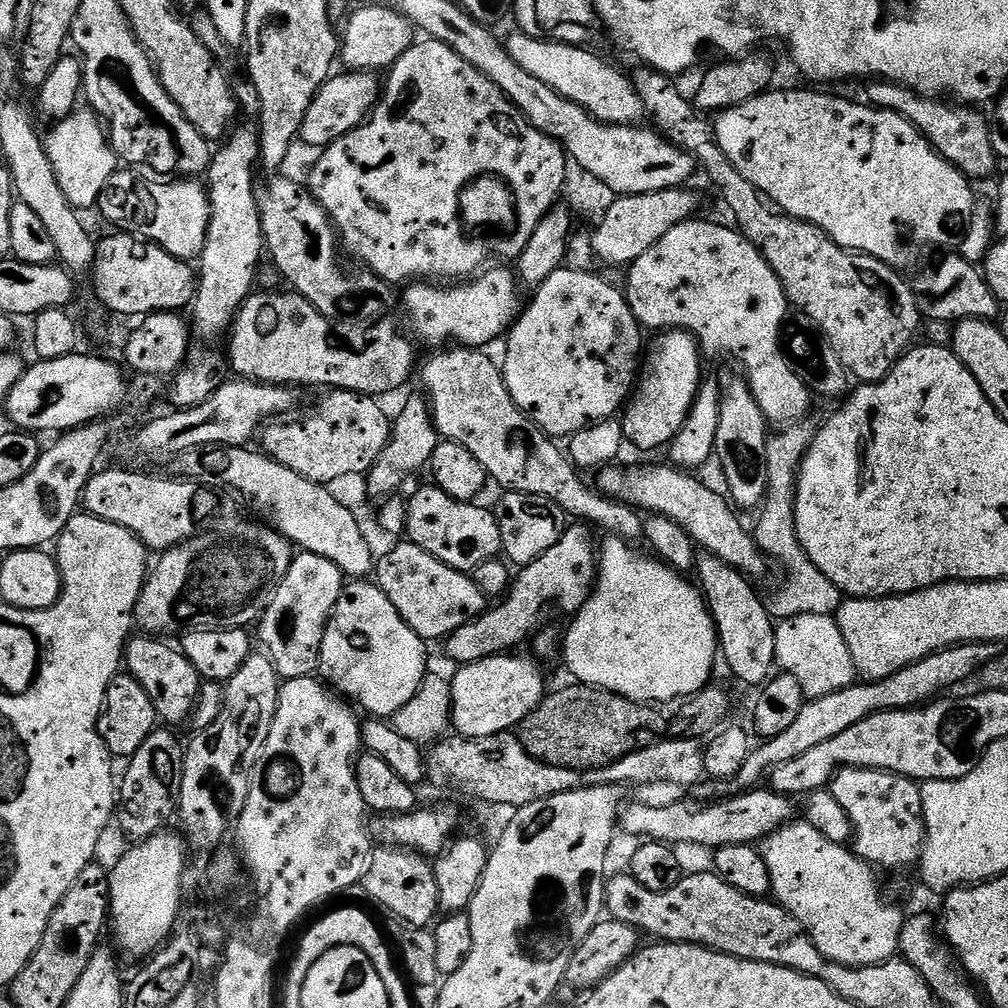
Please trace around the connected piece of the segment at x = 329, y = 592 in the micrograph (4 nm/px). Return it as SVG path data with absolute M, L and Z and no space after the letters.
M313 552L293 555L286 578L272 593L258 621L263 651L272 660L280 678L293 680L312 676L319 669L324 628L345 587L346 577L332 560Z

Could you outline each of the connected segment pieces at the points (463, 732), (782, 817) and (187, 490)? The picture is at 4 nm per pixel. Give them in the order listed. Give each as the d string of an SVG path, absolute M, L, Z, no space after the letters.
M501 654L479 660L473 664L466 664L455 669L456 677L451 677L452 686L452 728L455 735L464 736L467 740L477 740L487 736L499 736L519 729L520 723L528 717L543 702L544 676L537 661L523 660L520 654Z
M757 786L736 795L740 796L729 795L705 804L693 799L694 801L676 800L673 804L662 805L661 808L655 808L652 804L632 804L629 808L627 805L622 812L622 828L632 836L644 836L640 838L648 842L669 846L701 844L704 848L736 850L741 846L759 845L793 819L793 801L772 791L771 787Z
M124 468L97 471L84 487L83 511L133 532L149 550L174 548L201 533L200 527L213 516L218 502L207 487L184 478L171 479L143 476Z

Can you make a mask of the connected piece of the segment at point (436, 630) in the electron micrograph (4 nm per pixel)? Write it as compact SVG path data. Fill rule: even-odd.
M403 543L390 549L381 560L379 557L374 576L386 598L394 602L394 610L398 610L414 634L426 642L443 641L463 624L469 624L476 617L484 615L486 597L482 590L478 590L469 573L446 566L416 544Z

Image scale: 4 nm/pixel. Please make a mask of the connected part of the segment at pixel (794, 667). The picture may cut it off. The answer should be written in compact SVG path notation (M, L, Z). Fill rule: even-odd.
M798 614L794 618L779 621L776 624L775 667L783 675L798 678L798 686L802 686L808 700L826 698L826 694L838 694L838 690L846 690L858 680L854 658L850 658L850 649L846 646L846 638L842 638L842 630L838 630L835 616Z

